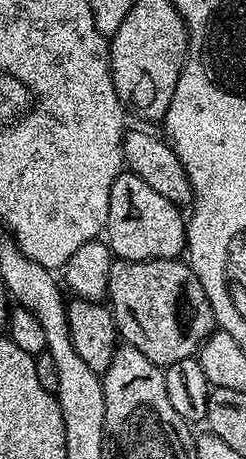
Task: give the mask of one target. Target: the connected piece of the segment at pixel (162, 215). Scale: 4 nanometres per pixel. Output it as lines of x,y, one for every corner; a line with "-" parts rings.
121,171
110,187
106,244
122,261
177,260
186,249
186,217
170,199
158,195
138,175

